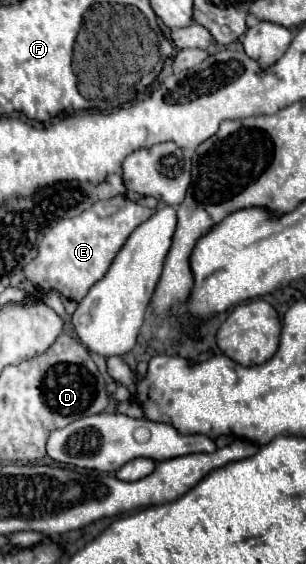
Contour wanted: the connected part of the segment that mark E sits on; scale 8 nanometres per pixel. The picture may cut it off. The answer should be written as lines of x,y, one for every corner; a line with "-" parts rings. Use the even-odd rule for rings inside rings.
118,195
108,201
98,201
82,215
60,219
46,233
38,245
38,255
24,267
24,275
30,283
48,287
48,291
58,293
68,313
84,299
88,289
104,277
112,259
128,239
128,235
152,215
152,209
128,201
124,195

